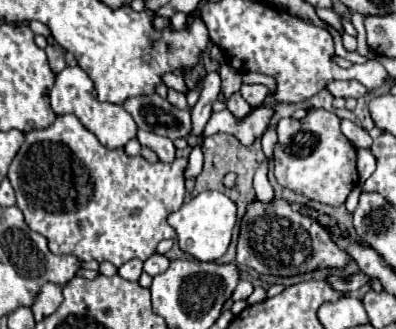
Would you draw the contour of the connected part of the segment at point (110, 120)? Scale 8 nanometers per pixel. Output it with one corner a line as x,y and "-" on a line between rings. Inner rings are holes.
66,66
60,74
56,74
56,84
50,92
50,104
58,116
74,114
90,132
96,134
96,138
106,148
120,148
130,138
136,136
136,122
132,120
132,116
120,104
100,102
92,80
88,78
88,74
80,66

